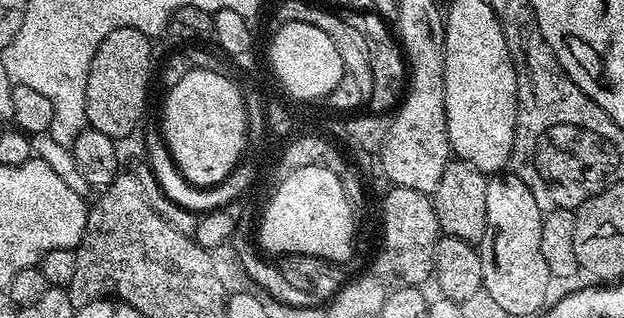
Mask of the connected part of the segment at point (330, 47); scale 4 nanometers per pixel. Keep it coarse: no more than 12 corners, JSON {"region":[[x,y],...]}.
{"region":[[282,23],[275,70],[301,101],[324,100],[345,76],[323,29]]}

